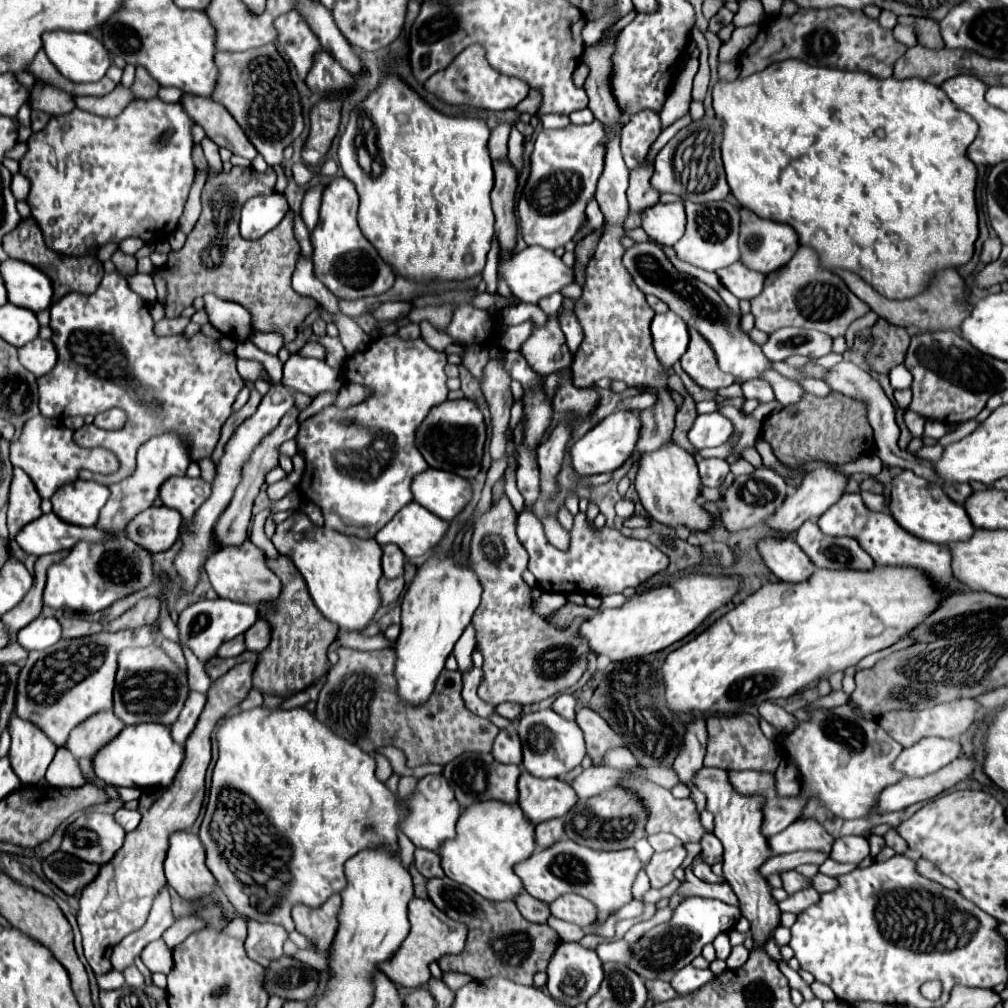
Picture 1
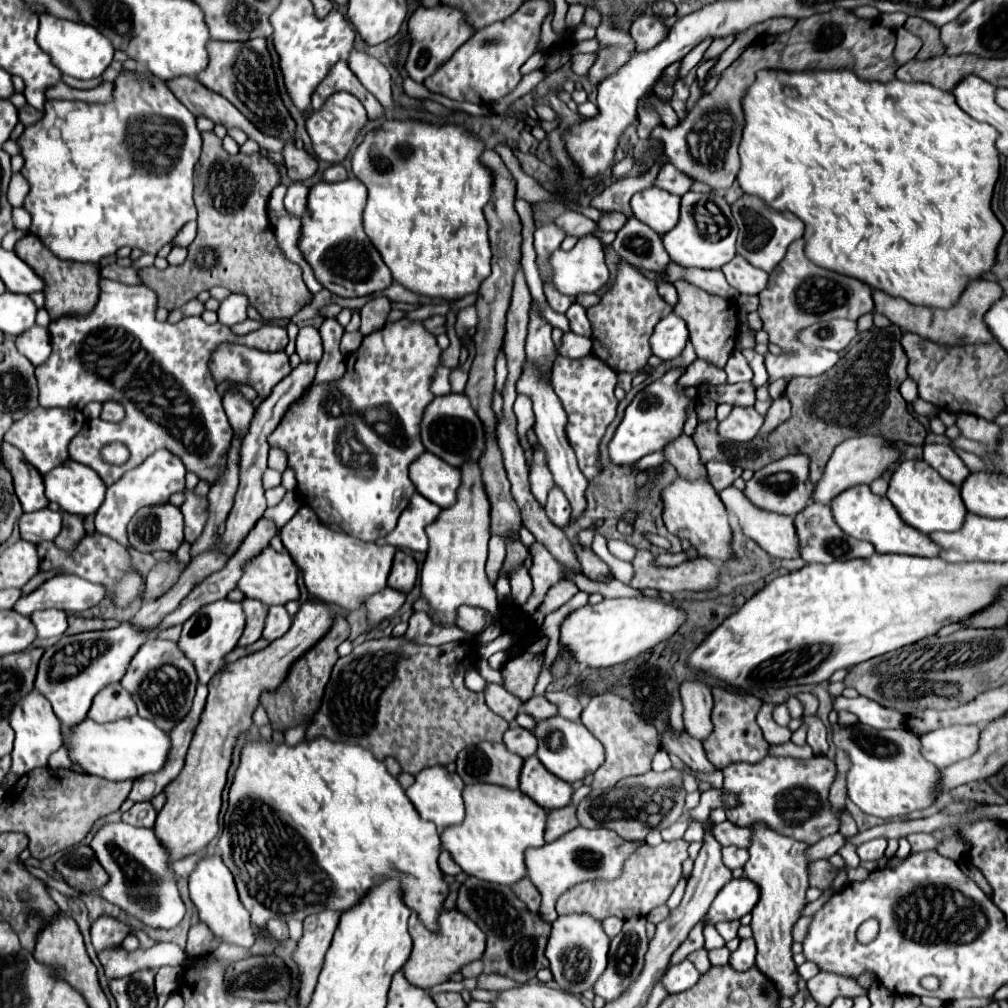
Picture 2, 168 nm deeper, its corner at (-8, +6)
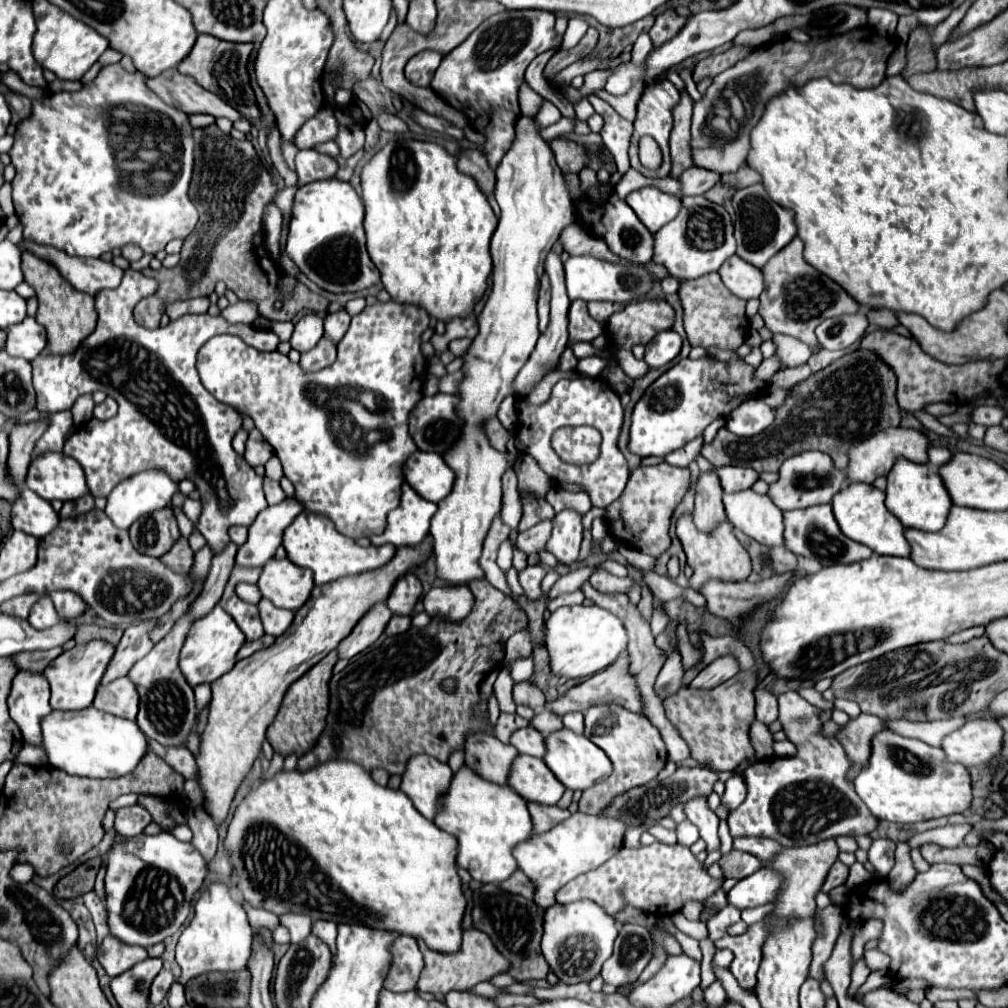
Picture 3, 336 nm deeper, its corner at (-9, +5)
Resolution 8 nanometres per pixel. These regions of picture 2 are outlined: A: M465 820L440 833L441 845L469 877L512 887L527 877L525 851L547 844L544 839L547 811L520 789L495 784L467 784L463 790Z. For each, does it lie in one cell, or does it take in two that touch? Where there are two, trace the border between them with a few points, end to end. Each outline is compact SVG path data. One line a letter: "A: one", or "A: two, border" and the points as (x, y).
A: one

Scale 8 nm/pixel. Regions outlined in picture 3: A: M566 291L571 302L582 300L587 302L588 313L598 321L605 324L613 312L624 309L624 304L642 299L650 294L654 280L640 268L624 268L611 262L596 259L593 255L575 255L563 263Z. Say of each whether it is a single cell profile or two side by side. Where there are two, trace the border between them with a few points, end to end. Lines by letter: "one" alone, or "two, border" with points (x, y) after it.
A: two, border (587, 302), (589, 300), (603, 300), (621, 302), (623, 304)

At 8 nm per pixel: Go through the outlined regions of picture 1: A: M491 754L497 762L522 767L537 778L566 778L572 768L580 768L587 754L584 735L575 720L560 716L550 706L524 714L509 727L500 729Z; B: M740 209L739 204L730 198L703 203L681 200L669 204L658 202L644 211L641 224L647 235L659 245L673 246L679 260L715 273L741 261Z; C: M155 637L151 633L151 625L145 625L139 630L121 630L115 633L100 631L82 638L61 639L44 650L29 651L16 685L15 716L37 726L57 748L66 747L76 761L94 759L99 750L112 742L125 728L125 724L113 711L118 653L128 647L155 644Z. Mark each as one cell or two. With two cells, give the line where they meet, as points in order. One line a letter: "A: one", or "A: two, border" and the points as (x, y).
A: two, border (515, 723), (521, 748), (522, 766)
B: two, border (684, 202), (685, 229), (673, 246)
C: two, border (112, 711), (100, 710), (84, 719), (69, 733), (65, 746)

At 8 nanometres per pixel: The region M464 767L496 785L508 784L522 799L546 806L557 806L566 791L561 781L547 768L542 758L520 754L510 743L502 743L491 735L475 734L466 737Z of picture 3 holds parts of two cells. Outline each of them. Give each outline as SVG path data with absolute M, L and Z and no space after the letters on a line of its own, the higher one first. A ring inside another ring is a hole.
M484 734L466 737L464 750L464 767L496 785L508 784L513 761L520 754L510 743Z
M519 754L513 761L508 786L525 801L546 806L557 806L566 791L542 758L526 754Z

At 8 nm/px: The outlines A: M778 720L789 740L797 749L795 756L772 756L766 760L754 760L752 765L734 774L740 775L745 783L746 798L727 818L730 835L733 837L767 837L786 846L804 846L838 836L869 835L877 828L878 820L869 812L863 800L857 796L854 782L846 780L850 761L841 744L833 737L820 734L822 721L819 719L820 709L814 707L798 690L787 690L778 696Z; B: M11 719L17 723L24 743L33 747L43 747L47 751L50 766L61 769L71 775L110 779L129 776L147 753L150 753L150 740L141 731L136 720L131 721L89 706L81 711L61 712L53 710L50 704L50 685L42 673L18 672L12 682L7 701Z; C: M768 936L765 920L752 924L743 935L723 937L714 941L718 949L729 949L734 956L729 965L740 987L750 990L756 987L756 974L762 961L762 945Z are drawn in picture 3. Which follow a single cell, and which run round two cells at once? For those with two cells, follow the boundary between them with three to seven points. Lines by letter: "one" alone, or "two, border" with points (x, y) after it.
A: one
B: two, border (54, 710), (40, 723), (44, 747)
C: one

